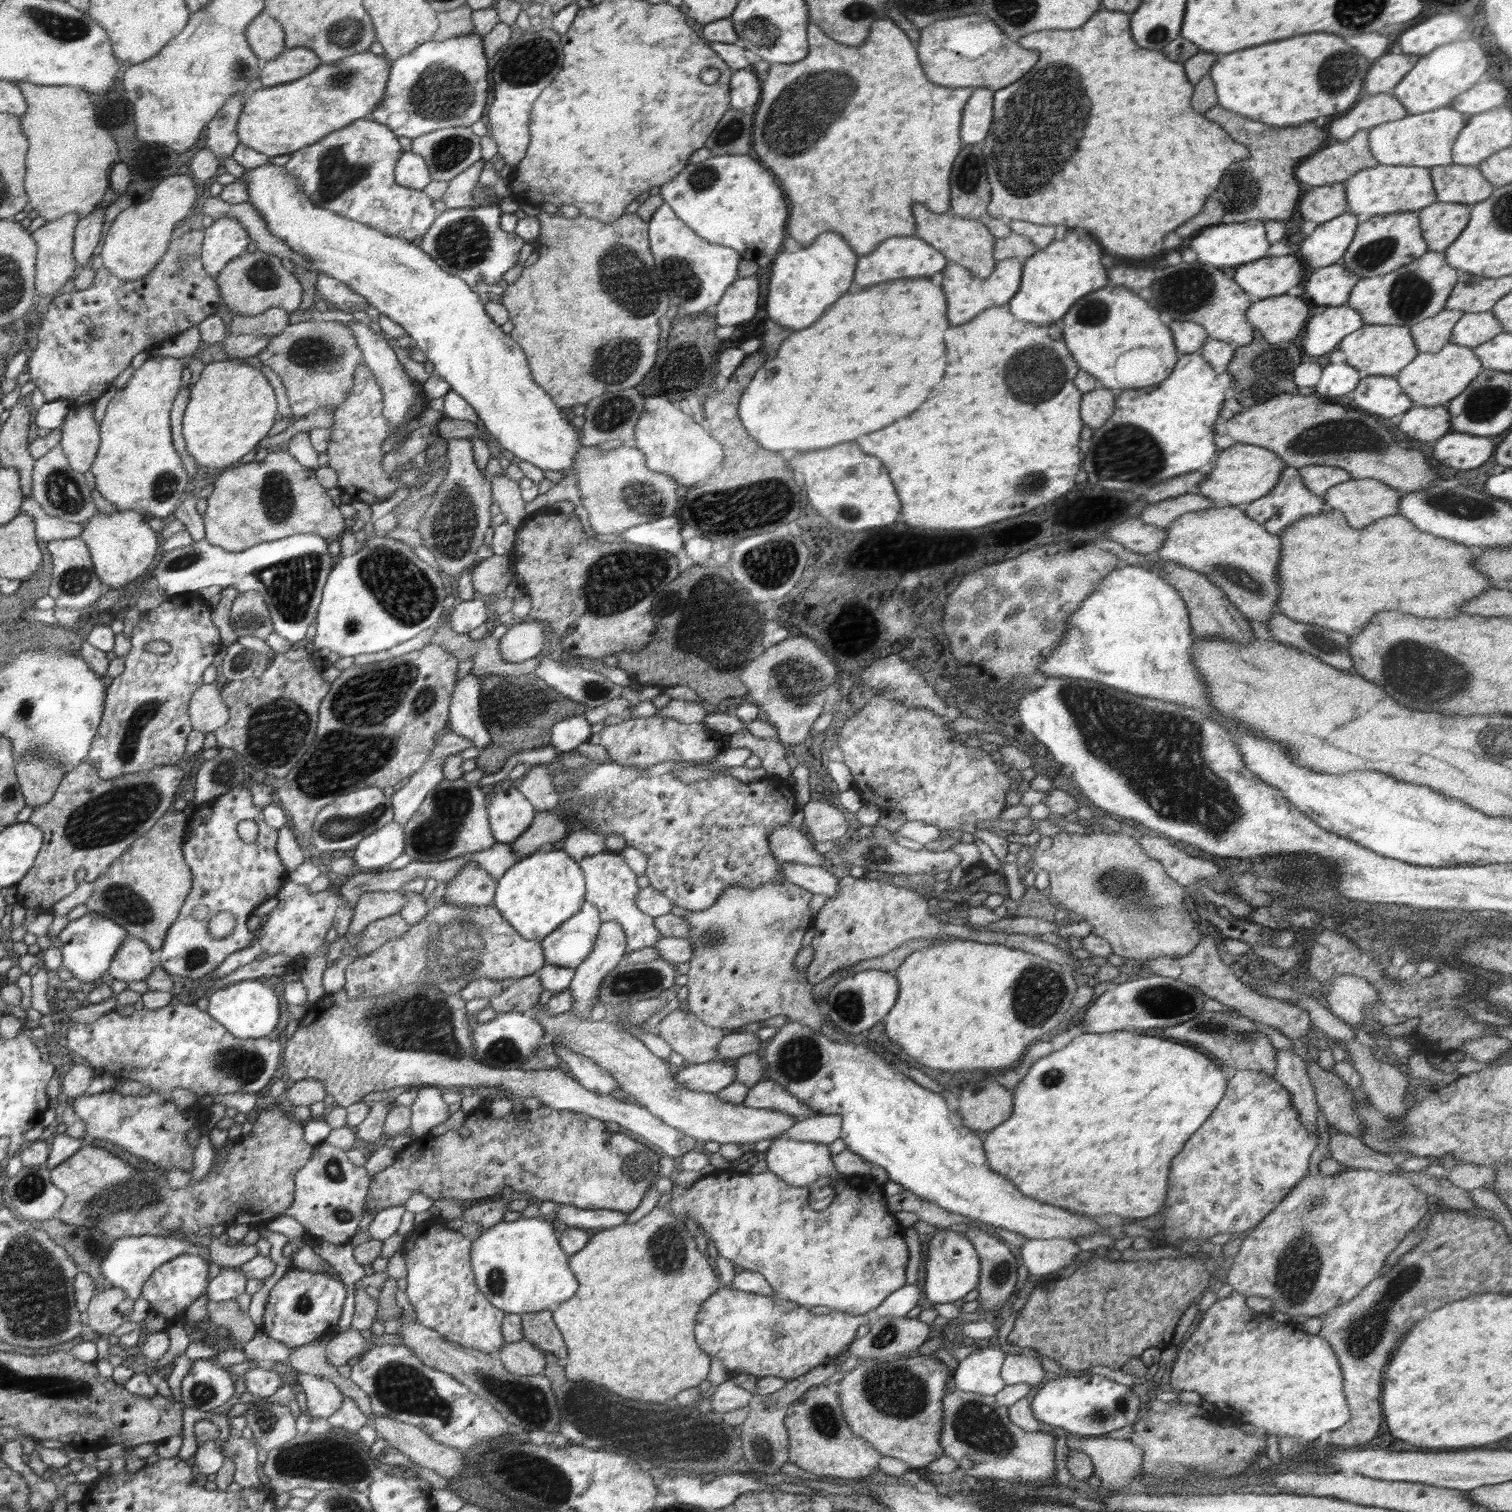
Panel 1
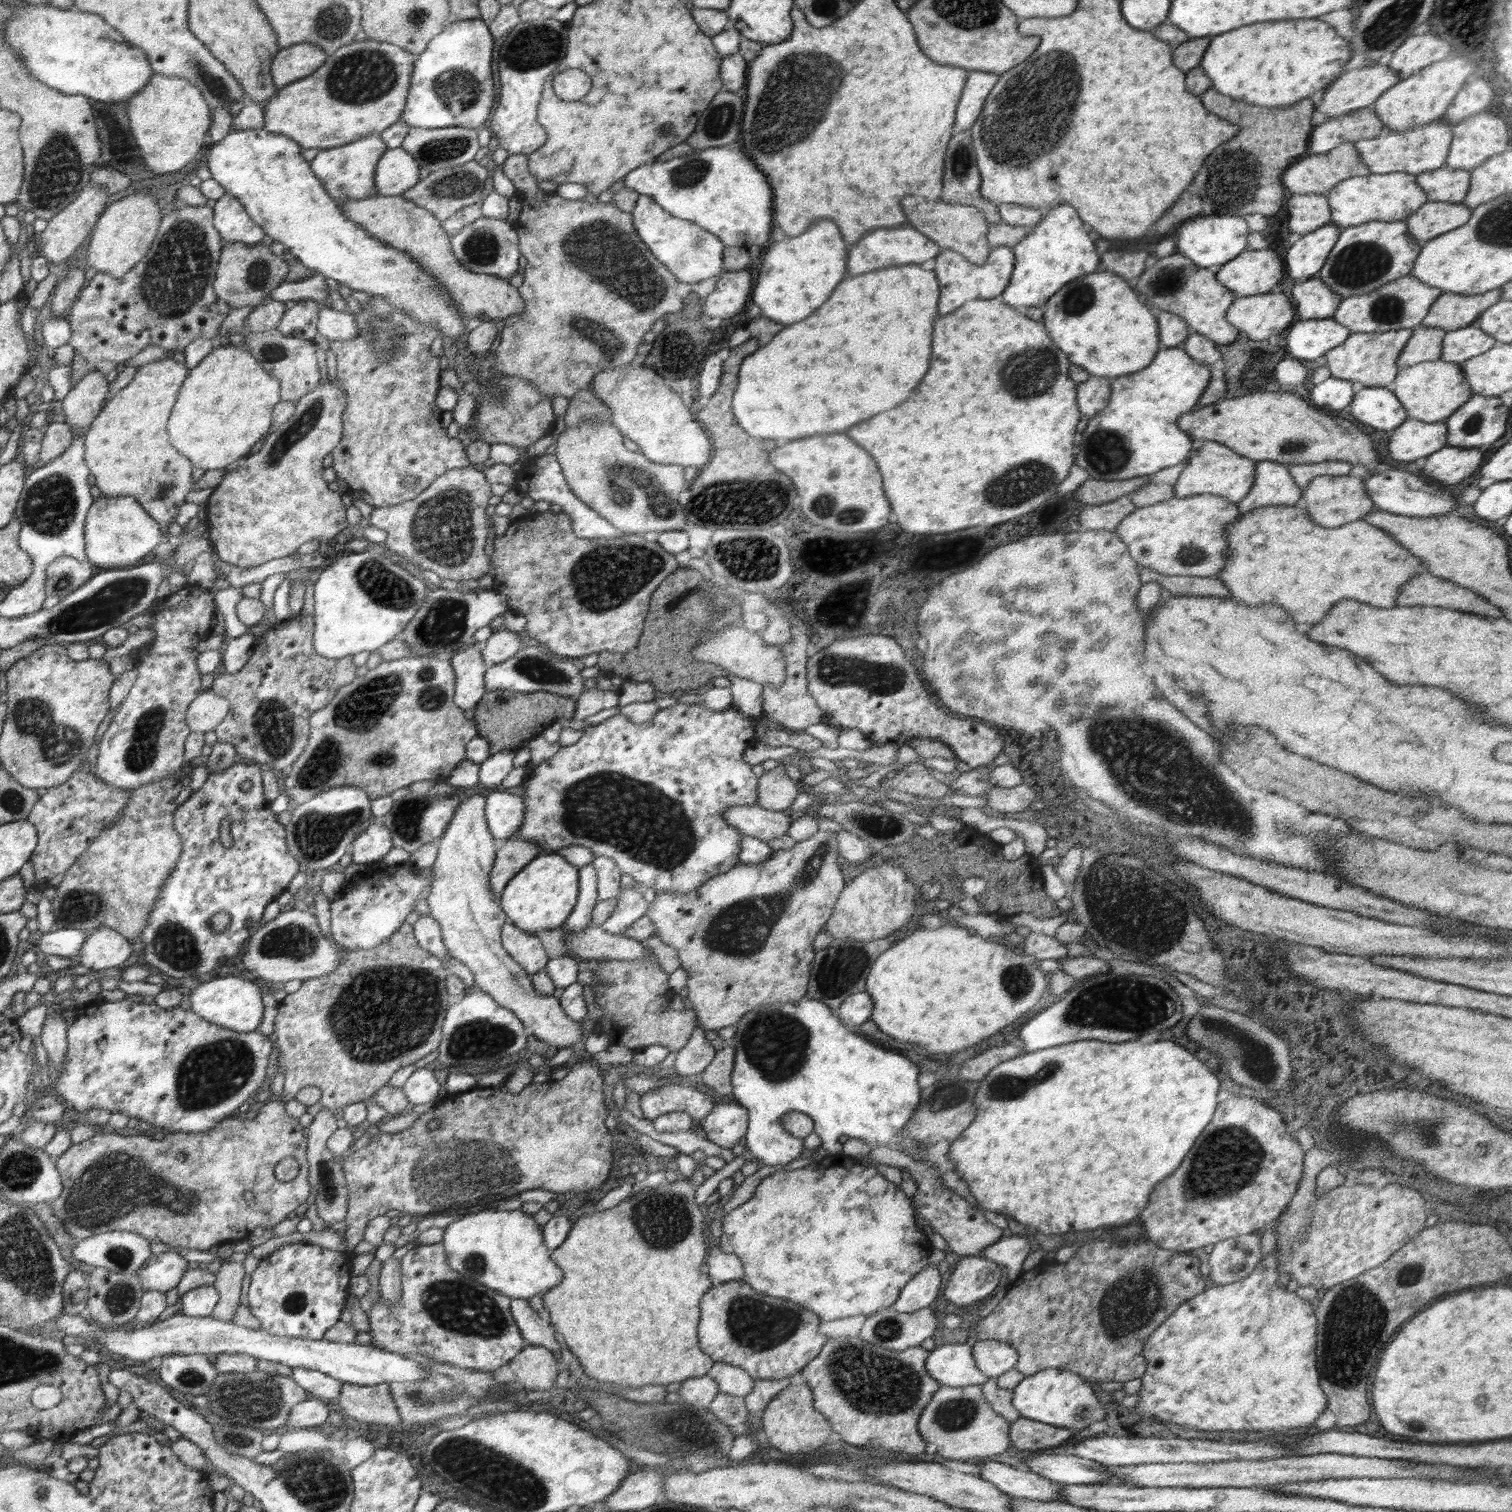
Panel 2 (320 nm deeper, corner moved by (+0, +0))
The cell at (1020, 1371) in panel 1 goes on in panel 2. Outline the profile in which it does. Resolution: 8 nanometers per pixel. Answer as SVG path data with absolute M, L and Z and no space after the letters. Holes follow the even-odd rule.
M994 1340L978 1341L972 1346L972 1356L975 1365L986 1377L995 1378L1004 1372L1015 1369L1019 1354L1006 1343Z

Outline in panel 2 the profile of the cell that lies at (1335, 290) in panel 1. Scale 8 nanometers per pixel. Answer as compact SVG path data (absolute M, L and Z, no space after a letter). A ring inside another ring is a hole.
M1314 275L1298 281L1290 299L1298 320L1304 321L1331 317L1343 298L1332 292L1319 276Z

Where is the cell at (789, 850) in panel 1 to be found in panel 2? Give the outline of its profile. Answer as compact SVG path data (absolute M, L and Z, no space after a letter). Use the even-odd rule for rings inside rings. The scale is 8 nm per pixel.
M759 804L732 807L724 817L743 835L766 842L788 834L788 828L792 826L790 816L786 816L784 811L765 809Z

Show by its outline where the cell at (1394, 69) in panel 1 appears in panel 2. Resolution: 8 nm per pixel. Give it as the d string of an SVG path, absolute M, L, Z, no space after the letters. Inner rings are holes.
M1378 62L1370 64L1368 67L1364 66L1361 69L1346 71L1323 90L1322 100L1320 100L1320 104L1315 110L1326 114L1330 119L1344 116L1360 108L1372 106L1381 94L1384 94L1400 81L1400 77L1395 70L1392 70L1388 65L1380 65Z

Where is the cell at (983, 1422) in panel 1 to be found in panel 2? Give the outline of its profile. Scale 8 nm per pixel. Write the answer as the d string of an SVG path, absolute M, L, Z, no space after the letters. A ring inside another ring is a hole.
M942 1385L921 1412L917 1427L920 1436L925 1442L936 1444L938 1455L944 1457L946 1460L950 1459L962 1462L985 1460L986 1458L1004 1453L1012 1446L1009 1437L1011 1422L992 1410L988 1401L983 1397L982 1386L980 1385L962 1387L948 1387Z

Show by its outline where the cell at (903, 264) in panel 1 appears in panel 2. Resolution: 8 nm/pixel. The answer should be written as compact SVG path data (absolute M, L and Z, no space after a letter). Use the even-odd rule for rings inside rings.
M908 224L900 228L884 228L880 232L872 232L872 236L864 236L864 240L860 240L860 244L852 248L852 264L848 264L848 276L872 272L878 268L920 265L926 260L936 258L940 253L940 247L933 240Z

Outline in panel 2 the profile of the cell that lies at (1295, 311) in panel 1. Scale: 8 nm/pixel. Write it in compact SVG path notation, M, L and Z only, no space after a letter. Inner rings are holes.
M1264 293L1252 296L1243 296L1234 299L1228 307L1226 320L1238 330L1250 336L1250 340L1266 340L1278 332L1282 332L1294 320L1295 307L1292 300L1284 293Z

